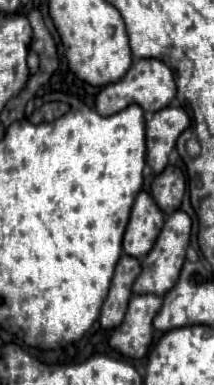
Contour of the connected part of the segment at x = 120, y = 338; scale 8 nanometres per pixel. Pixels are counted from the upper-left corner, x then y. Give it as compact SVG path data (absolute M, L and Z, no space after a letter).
M133 295L123 323L113 331L109 345L121 355L145 357L153 341L153 317L161 309L163 299L155 295Z

